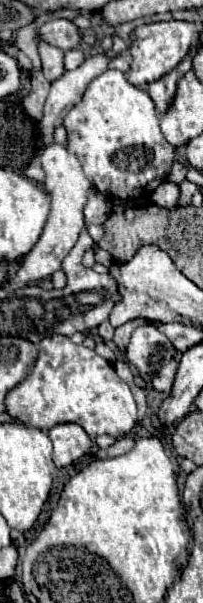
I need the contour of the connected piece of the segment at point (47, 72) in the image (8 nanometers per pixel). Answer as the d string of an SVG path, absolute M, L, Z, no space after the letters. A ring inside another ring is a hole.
M36 36L36 42L38 42L40 58L42 58L42 72L48 82L54 82L56 78L60 78L66 72L64 70L64 52L60 48L54 48L46 42L42 42L38 36Z

